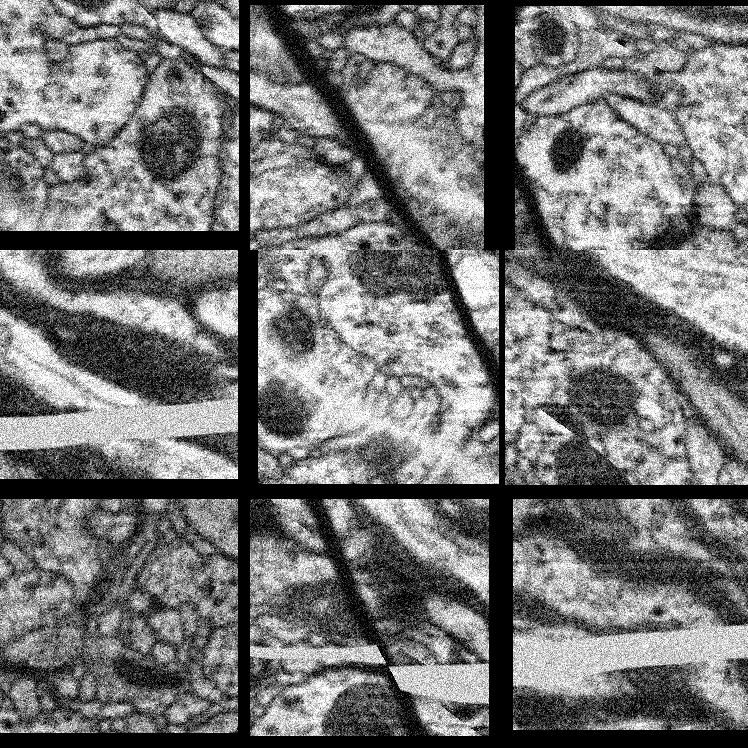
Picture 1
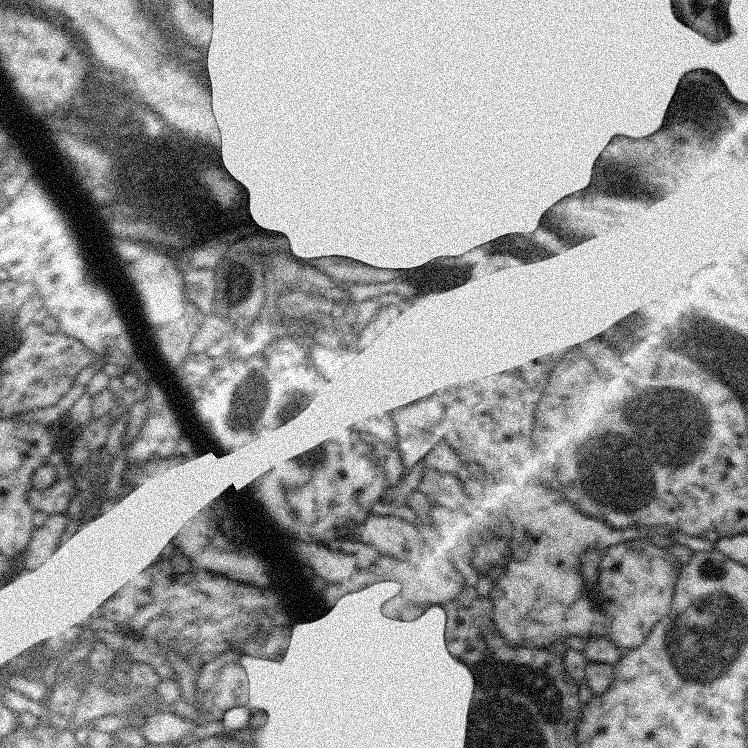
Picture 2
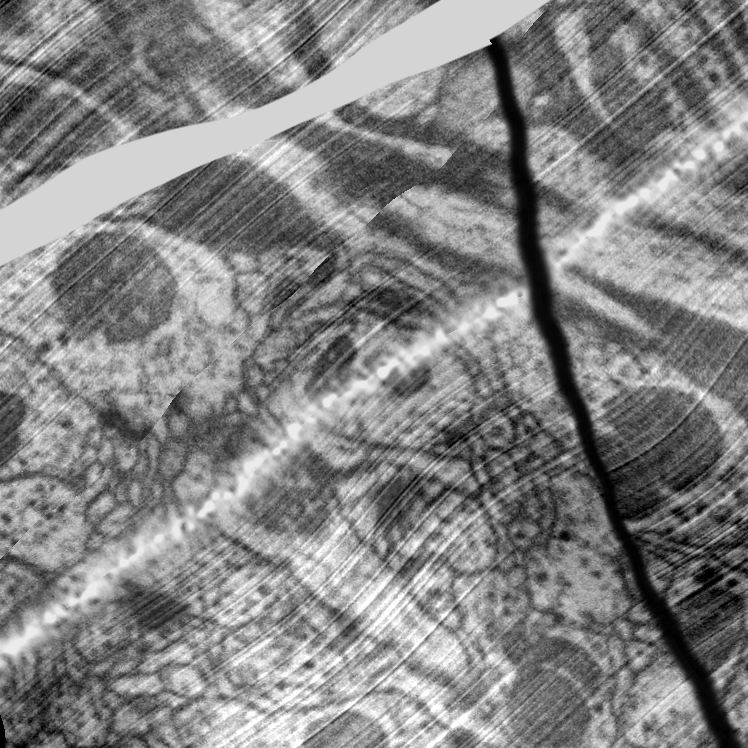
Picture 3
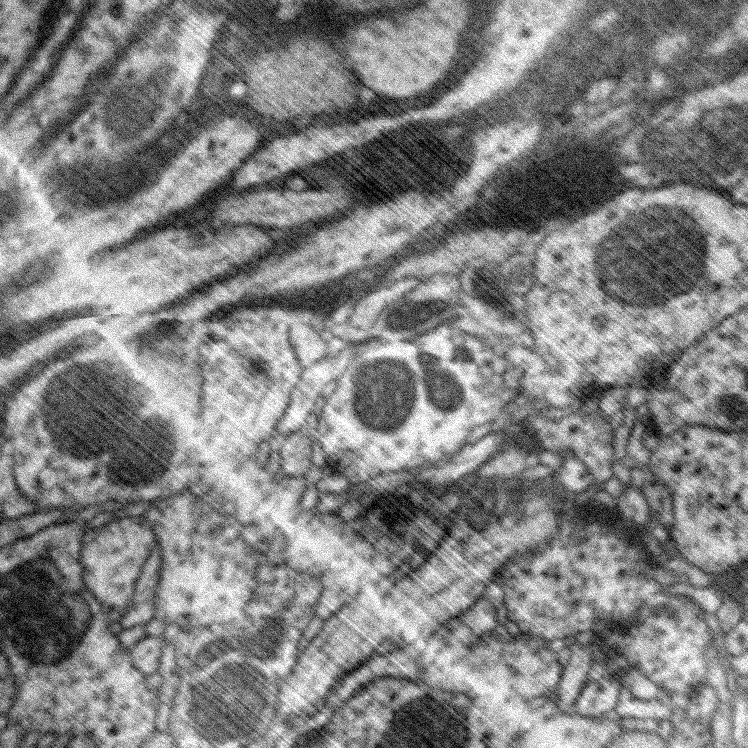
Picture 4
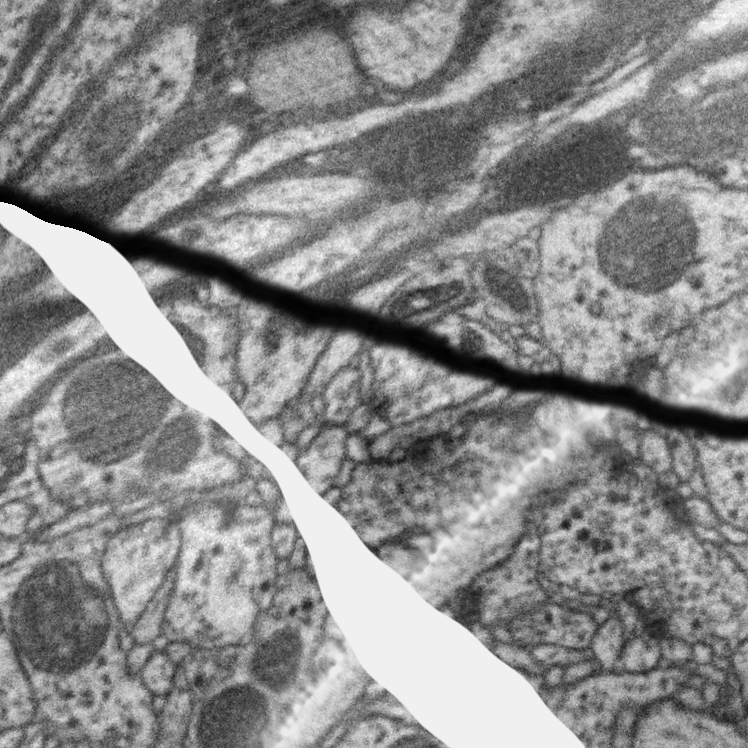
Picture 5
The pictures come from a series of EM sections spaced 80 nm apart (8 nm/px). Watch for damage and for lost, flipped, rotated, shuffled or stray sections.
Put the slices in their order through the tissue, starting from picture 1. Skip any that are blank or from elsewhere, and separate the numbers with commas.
1, 2, 3, 4, 5

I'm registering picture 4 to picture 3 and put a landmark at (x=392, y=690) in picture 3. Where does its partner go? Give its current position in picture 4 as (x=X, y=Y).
(x=385, y=675)

